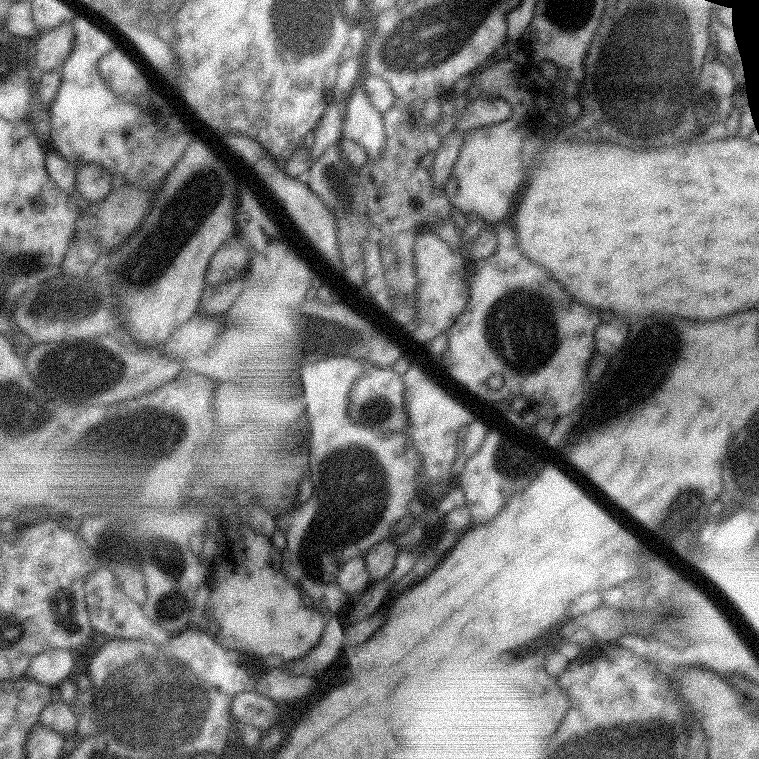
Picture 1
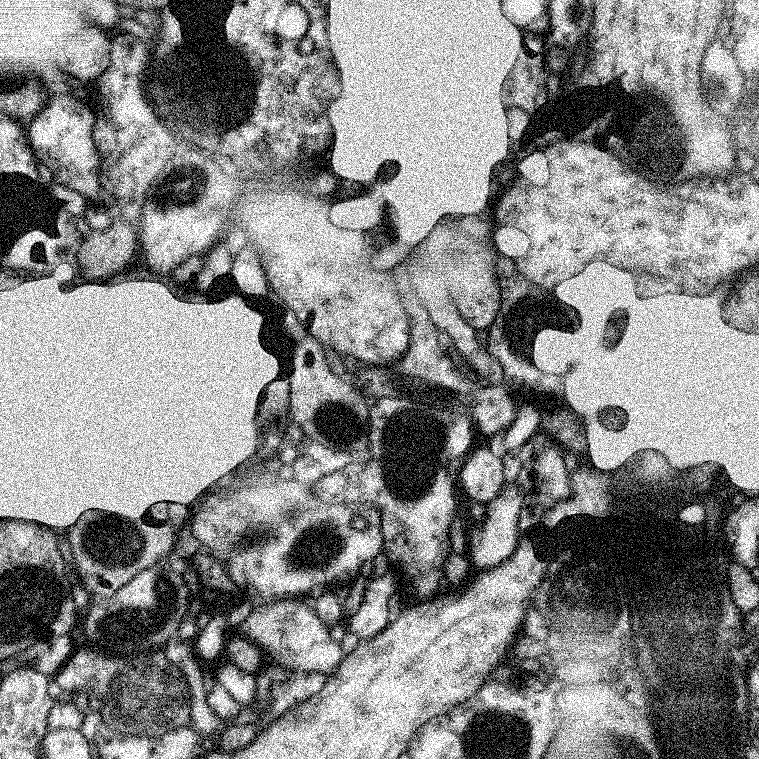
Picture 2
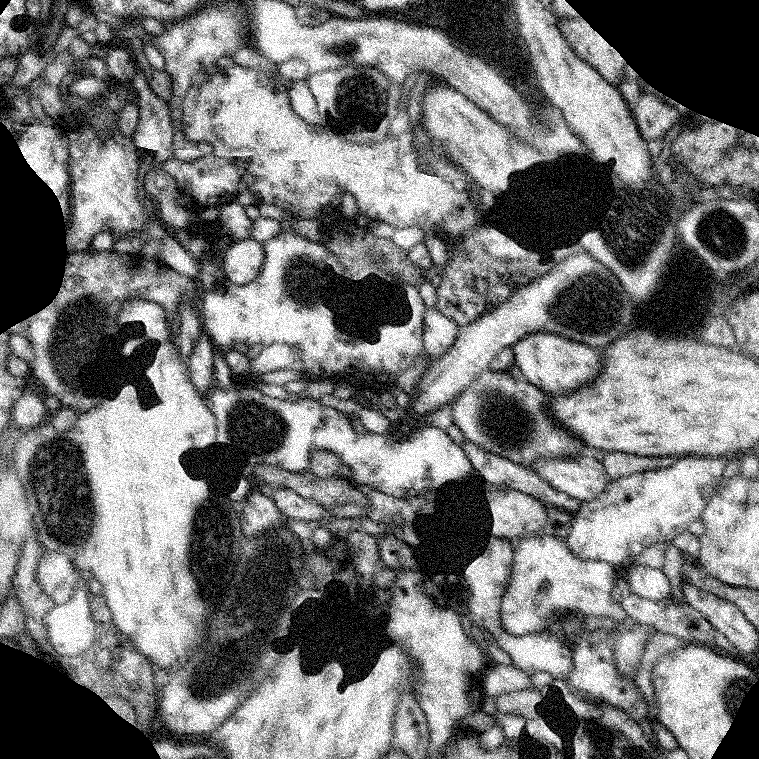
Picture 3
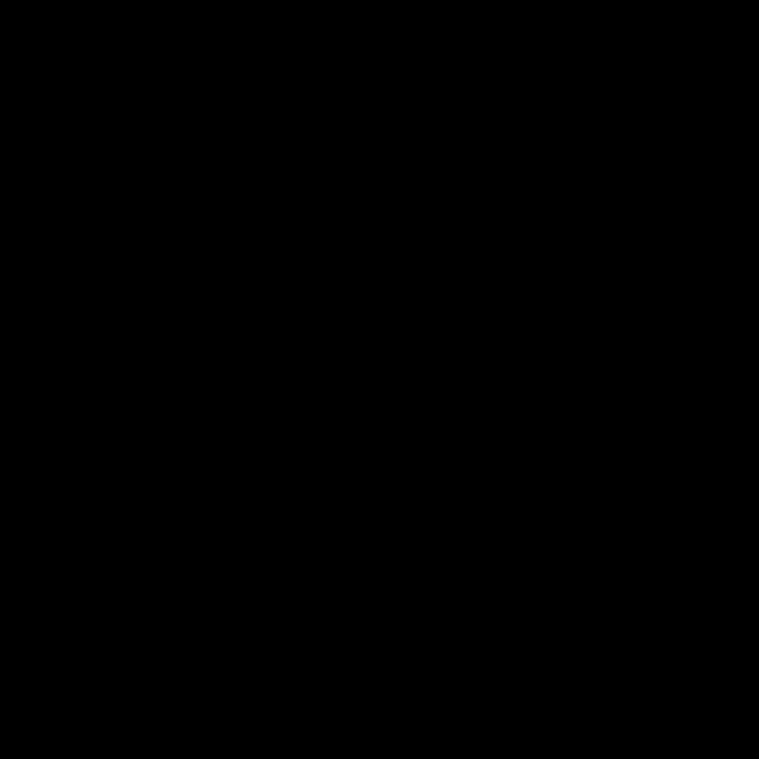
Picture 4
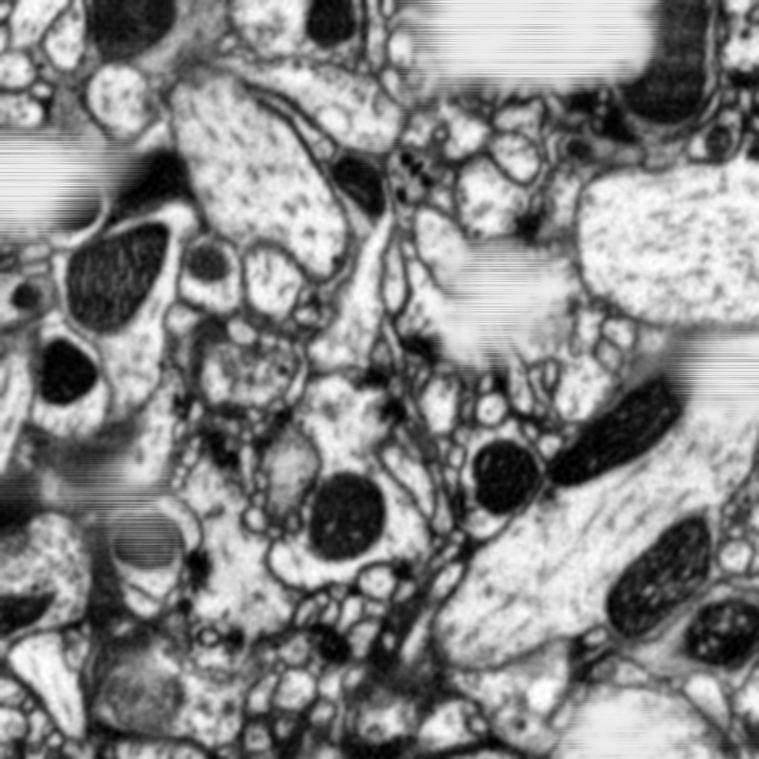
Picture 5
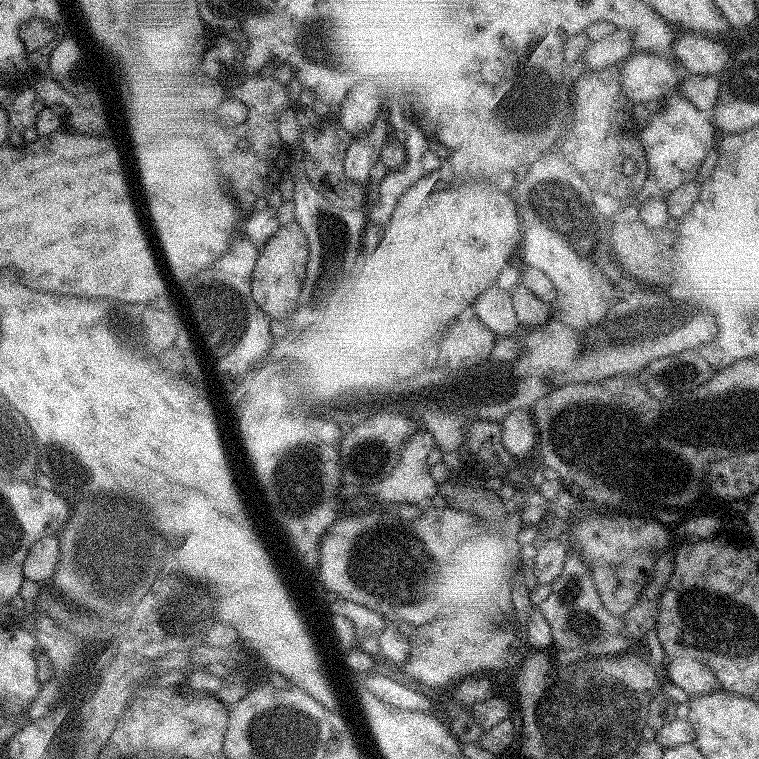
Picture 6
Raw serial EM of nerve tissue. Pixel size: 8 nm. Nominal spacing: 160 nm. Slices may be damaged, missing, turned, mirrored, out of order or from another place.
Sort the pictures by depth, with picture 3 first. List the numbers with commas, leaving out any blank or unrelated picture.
3, 5, 1, 6, 2

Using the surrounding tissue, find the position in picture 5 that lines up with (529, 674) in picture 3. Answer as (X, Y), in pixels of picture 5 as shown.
(545, 104)

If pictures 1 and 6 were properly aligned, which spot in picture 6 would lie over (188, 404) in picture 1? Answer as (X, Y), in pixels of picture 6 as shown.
(563, 419)

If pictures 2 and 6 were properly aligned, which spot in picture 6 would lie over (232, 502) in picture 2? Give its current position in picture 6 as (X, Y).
(497, 524)

